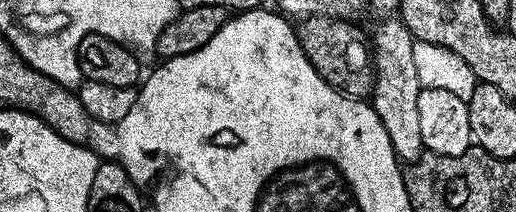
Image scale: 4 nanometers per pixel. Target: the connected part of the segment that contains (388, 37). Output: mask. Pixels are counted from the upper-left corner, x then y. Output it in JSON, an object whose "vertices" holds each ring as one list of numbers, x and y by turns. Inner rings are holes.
{"vertices":[[399,17,384,19,387,20,377,24,375,32,369,35,370,42,373,44,375,73,375,88,371,90,369,102,374,107,377,117,381,117,381,125,385,125,385,133,389,133,389,141,395,150,396,159,411,165,425,151,421,137,421,120,417,114,417,97,421,88,413,61,413,45,416,41]]}

